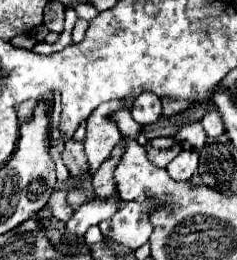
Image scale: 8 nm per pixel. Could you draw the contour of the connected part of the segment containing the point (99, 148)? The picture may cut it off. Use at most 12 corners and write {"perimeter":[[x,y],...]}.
{"perimeter":[[126,101],[102,103],[88,117],[84,149],[92,173],[120,141],[112,115]]}

